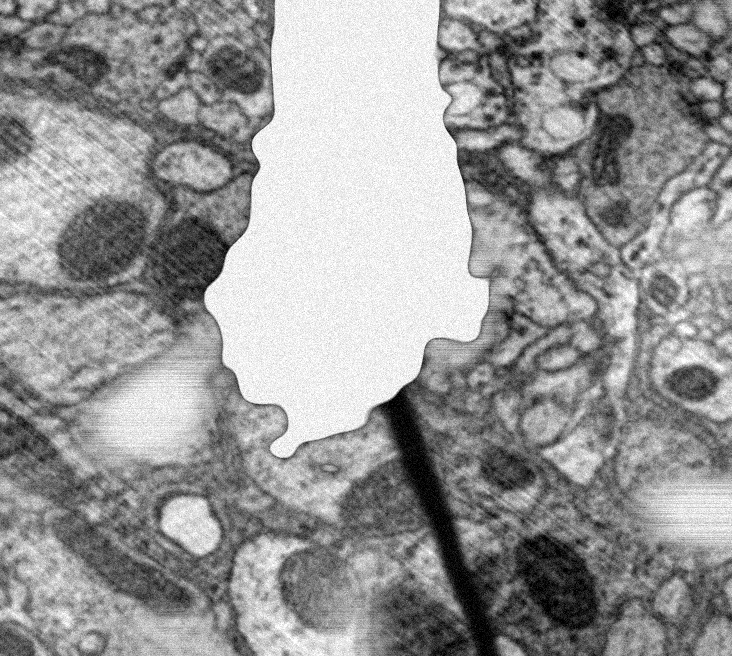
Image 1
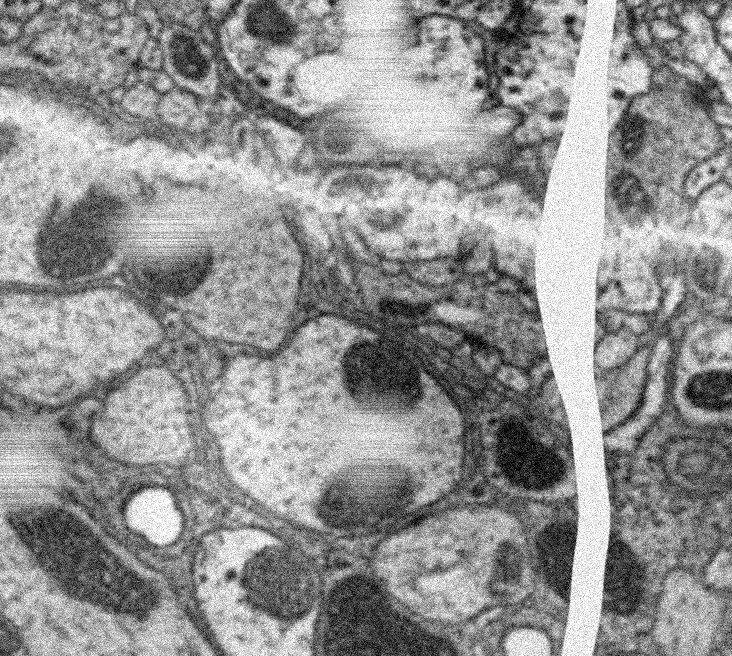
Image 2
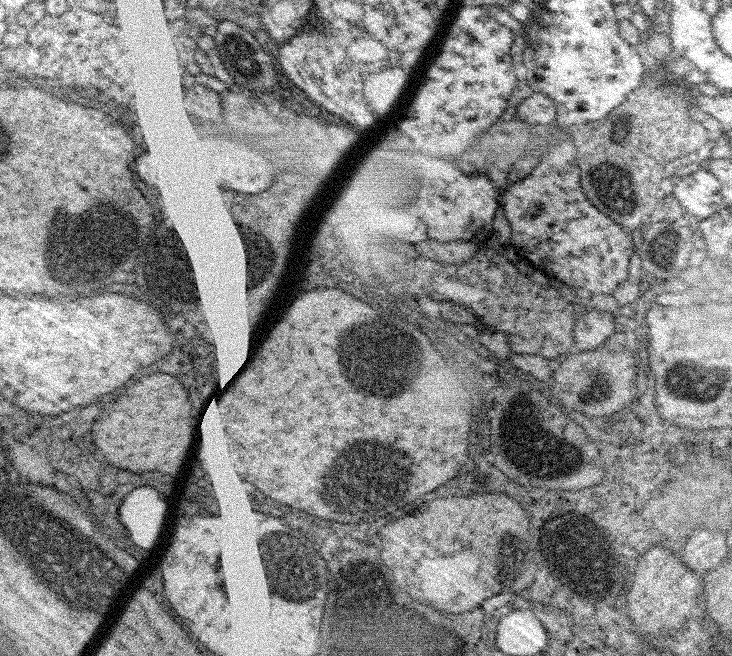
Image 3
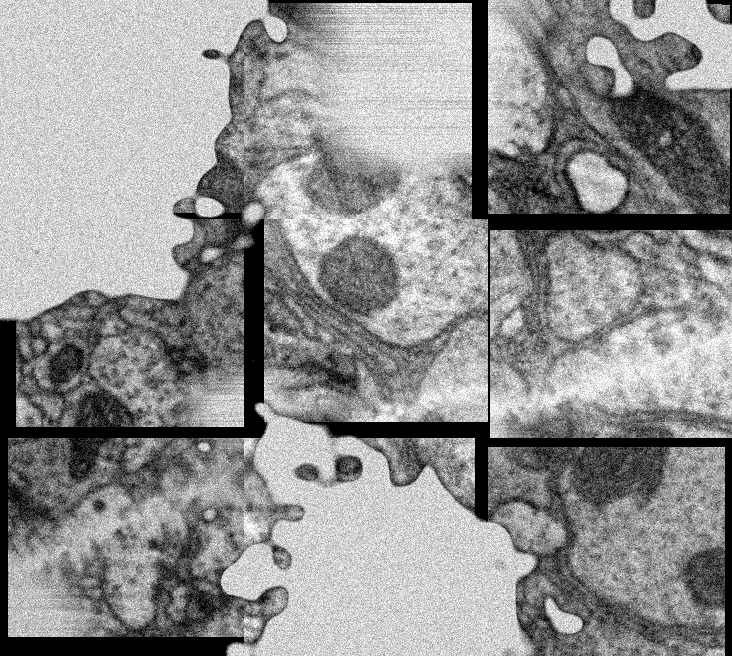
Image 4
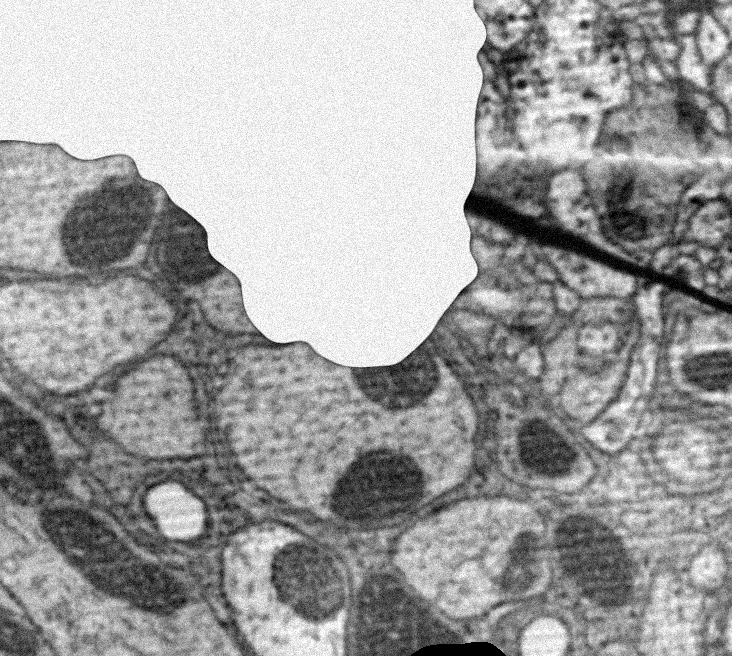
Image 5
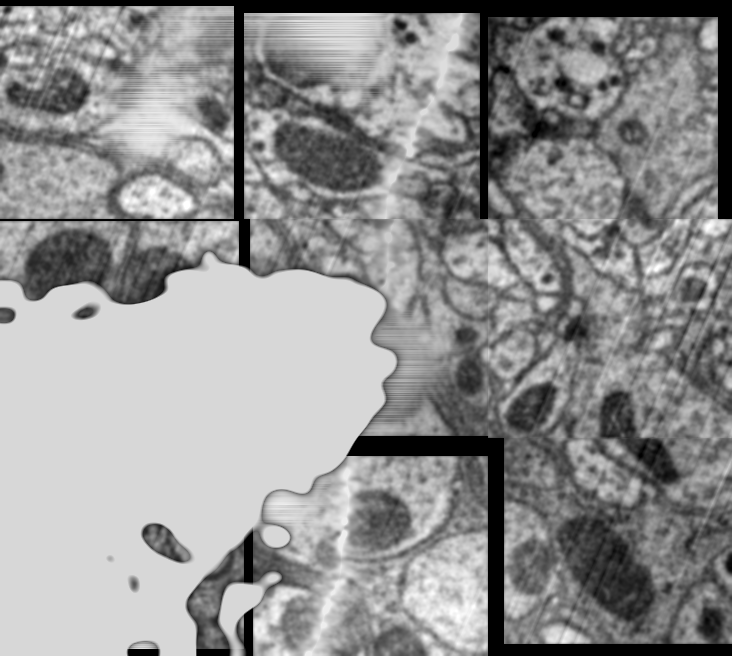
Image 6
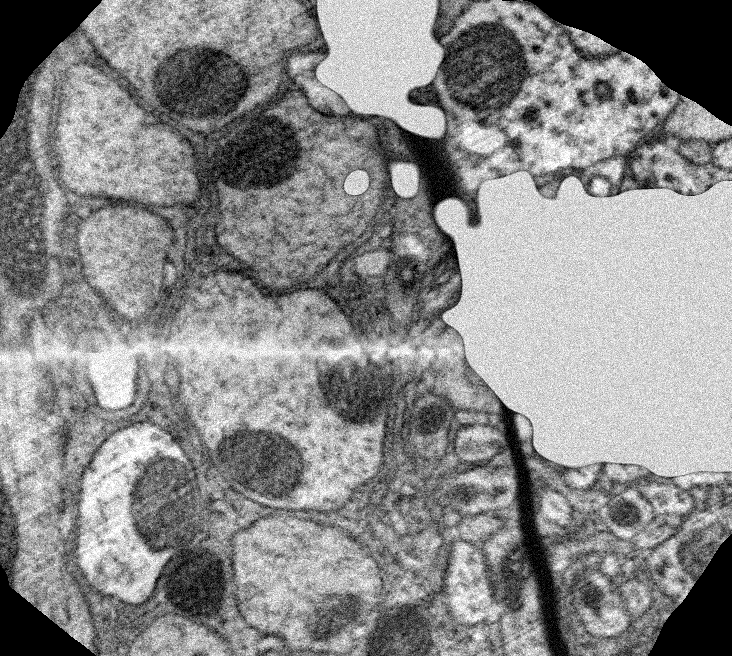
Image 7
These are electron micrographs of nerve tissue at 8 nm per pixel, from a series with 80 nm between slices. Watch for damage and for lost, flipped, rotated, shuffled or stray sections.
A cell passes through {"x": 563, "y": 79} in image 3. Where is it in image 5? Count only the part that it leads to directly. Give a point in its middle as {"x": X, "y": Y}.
{"x": 573, "y": 69}

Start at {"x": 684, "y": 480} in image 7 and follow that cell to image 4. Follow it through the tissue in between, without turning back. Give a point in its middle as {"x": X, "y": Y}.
{"x": 20, "y": 414}

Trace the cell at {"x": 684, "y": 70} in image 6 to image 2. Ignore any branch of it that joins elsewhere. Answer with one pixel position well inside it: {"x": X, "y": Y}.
{"x": 641, "y": 171}

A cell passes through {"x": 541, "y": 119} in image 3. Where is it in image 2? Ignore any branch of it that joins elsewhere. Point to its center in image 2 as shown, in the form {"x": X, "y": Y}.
{"x": 498, "y": 121}

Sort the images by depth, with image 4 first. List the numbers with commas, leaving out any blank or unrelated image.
4, 3, 2, 5, 1, 7, 6

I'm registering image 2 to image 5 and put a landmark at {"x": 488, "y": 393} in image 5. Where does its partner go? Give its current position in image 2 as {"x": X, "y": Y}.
{"x": 469, "y": 407}

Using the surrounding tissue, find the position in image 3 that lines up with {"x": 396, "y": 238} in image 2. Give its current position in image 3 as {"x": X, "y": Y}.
{"x": 410, "y": 225}

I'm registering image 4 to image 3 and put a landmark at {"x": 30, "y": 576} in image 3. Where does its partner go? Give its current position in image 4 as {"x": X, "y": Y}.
{"x": 709, "y": 134}

